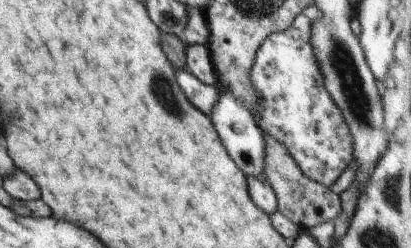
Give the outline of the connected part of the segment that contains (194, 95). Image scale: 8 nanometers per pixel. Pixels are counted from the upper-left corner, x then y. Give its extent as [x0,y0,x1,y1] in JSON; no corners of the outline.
[175,70,219,117]

